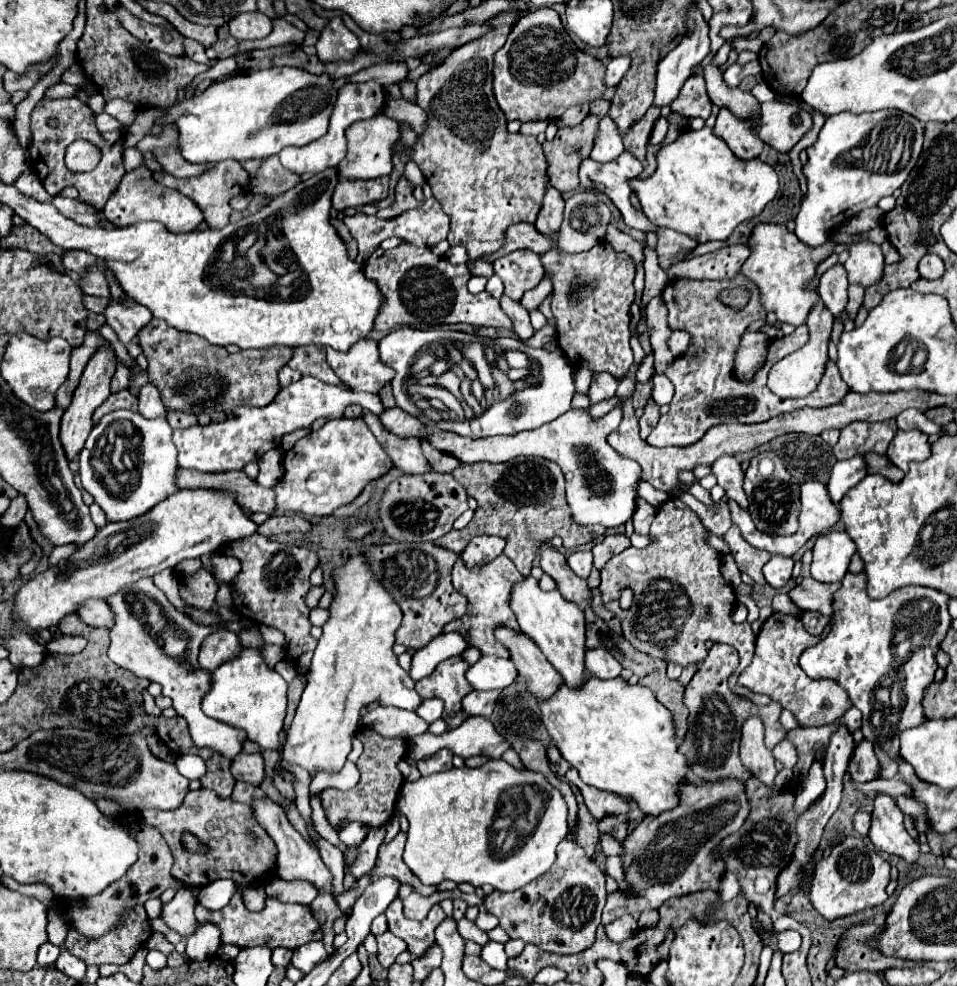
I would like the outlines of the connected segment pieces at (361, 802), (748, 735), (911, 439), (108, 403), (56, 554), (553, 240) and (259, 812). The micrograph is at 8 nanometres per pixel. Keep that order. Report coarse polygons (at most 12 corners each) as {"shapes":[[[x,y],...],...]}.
{"shapes":[[[368,727],[356,737],[360,781],[320,793],[328,821],[382,827],[396,811],[404,739]],[[752,717],[742,727],[740,761],[772,787],[772,751],[764,747],[764,727]],[[898,429],[888,459],[908,471],[910,461],[926,461],[928,435]],[[128,389],[112,393],[96,411],[94,423],[114,409],[138,411]],[[76,543],[58,545],[50,555],[50,565],[76,551]],[[516,223],[508,229],[506,245],[496,255],[482,259],[492,263],[516,249],[542,255],[556,247],[556,235],[544,235],[534,225]],[[270,797],[252,799],[260,827],[276,843],[278,875],[332,893],[320,853]]]}

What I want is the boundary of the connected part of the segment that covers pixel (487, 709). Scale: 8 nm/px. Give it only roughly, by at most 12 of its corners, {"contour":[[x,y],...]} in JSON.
{"contour":[[472,691],[462,699],[468,717],[490,717],[498,699],[494,691]]}

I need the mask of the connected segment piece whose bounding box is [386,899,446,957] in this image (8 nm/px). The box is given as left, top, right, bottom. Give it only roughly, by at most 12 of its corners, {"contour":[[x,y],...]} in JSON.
{"contour":[[402,901],[386,909],[388,929],[408,943],[412,957],[434,943],[444,919],[438,903],[424,921],[406,919]]}

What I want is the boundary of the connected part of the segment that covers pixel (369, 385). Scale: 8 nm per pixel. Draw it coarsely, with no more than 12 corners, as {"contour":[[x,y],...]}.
{"contour":[[374,339],[344,353],[326,347],[334,373],[352,391],[378,393],[394,377]]}

